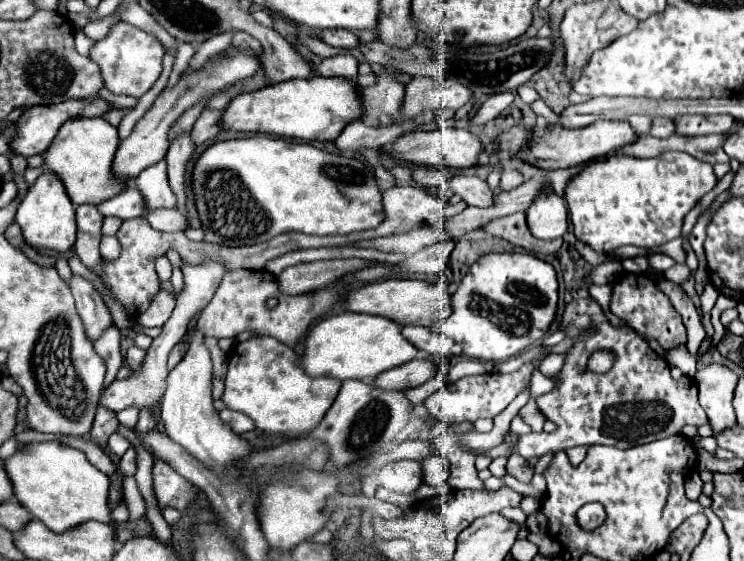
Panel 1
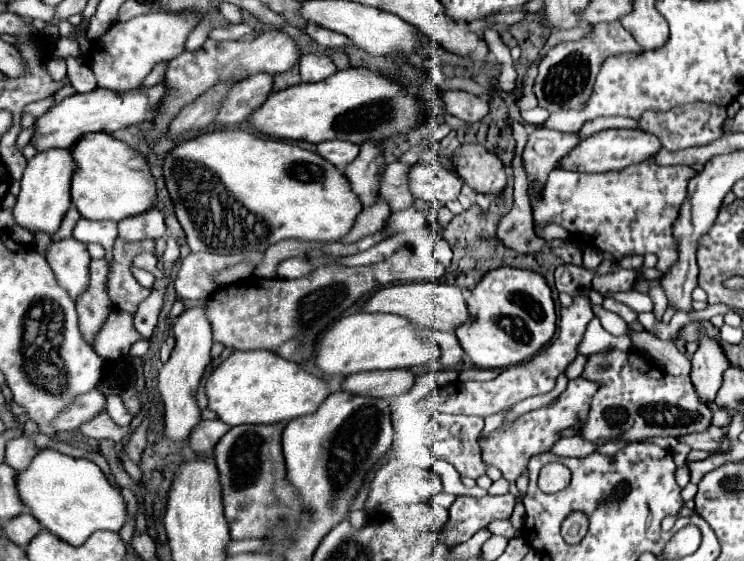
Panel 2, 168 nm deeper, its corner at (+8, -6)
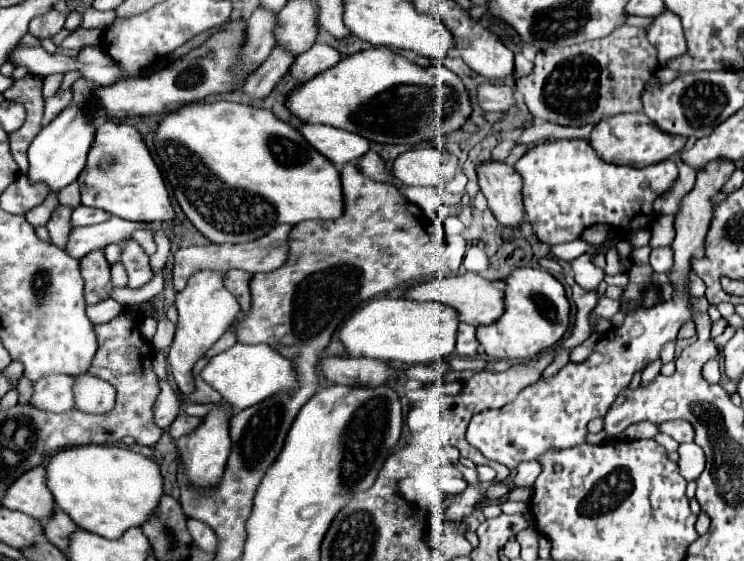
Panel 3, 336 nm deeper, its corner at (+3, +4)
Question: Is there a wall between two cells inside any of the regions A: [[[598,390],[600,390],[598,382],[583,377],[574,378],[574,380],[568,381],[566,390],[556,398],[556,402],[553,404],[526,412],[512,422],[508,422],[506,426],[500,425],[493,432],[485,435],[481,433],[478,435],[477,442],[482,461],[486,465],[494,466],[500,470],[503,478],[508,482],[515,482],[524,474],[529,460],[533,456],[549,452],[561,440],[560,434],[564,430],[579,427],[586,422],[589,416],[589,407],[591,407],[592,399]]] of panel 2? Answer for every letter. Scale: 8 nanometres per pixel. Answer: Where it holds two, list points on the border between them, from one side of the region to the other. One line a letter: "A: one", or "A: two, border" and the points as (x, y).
A: one

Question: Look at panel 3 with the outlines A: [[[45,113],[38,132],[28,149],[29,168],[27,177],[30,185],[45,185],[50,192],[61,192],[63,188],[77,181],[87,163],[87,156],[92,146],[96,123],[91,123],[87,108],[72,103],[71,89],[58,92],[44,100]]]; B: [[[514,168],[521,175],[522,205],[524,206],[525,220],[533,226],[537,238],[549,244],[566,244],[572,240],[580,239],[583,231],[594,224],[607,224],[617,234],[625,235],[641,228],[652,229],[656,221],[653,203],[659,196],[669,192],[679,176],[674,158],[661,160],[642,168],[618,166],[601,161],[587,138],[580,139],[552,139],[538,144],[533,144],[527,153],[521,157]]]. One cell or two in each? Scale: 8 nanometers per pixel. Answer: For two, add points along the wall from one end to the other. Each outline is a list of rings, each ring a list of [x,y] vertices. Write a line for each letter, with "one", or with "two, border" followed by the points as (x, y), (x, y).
A: two, border (72, 104), (65, 107), (48, 124), (41, 127)
B: one

